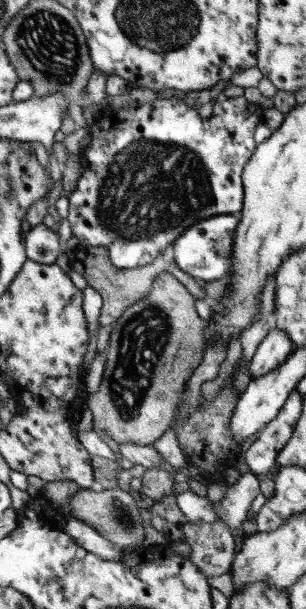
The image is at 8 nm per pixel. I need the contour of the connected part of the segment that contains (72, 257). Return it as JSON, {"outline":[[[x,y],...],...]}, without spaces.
{"outline":[[[78,246],[71,251],[65,251],[70,268],[69,271],[76,271],[78,275],[84,277],[87,286],[95,289],[101,297],[101,308],[99,309],[99,316],[97,319],[97,324],[99,326],[112,325],[127,307],[130,307],[130,305],[136,301],[146,299],[148,292],[151,290],[151,285],[155,280],[154,278],[156,278],[158,274],[162,274],[162,272],[167,272],[170,276],[173,276],[194,298],[207,299],[204,290],[202,290],[203,283],[192,277],[186,276],[186,273],[182,273],[174,262],[166,262],[161,252],[162,251],[156,254],[156,257],[144,267],[131,270],[120,270],[112,267],[110,260],[106,255],[101,253],[99,248]]]}

